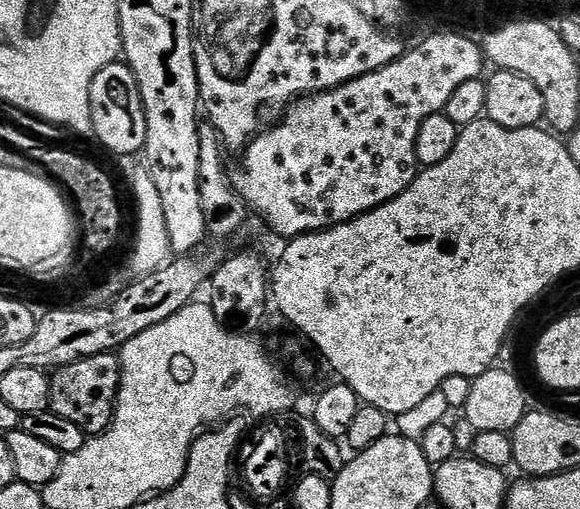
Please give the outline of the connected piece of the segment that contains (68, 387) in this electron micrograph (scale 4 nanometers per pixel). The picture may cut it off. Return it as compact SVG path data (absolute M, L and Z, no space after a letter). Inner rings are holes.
M112 351L101 355L89 355L89 359L77 359L77 363L62 365L50 374L52 413L62 415L81 427L88 435L108 432L115 420L115 405L119 401L121 363L119 353Z

